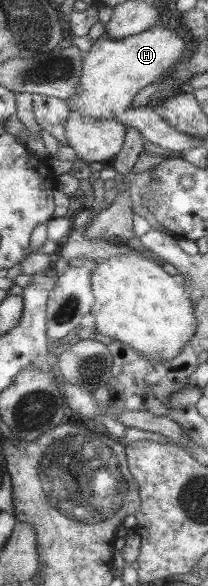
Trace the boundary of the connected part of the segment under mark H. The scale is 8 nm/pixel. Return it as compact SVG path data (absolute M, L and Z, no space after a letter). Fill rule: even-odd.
M159 20L149 30L127 38L107 39L100 36L83 54L76 92L66 100L69 111L94 120L106 120L113 114L124 113L132 107L140 88L152 85L154 80L170 70L184 48L186 42Z

